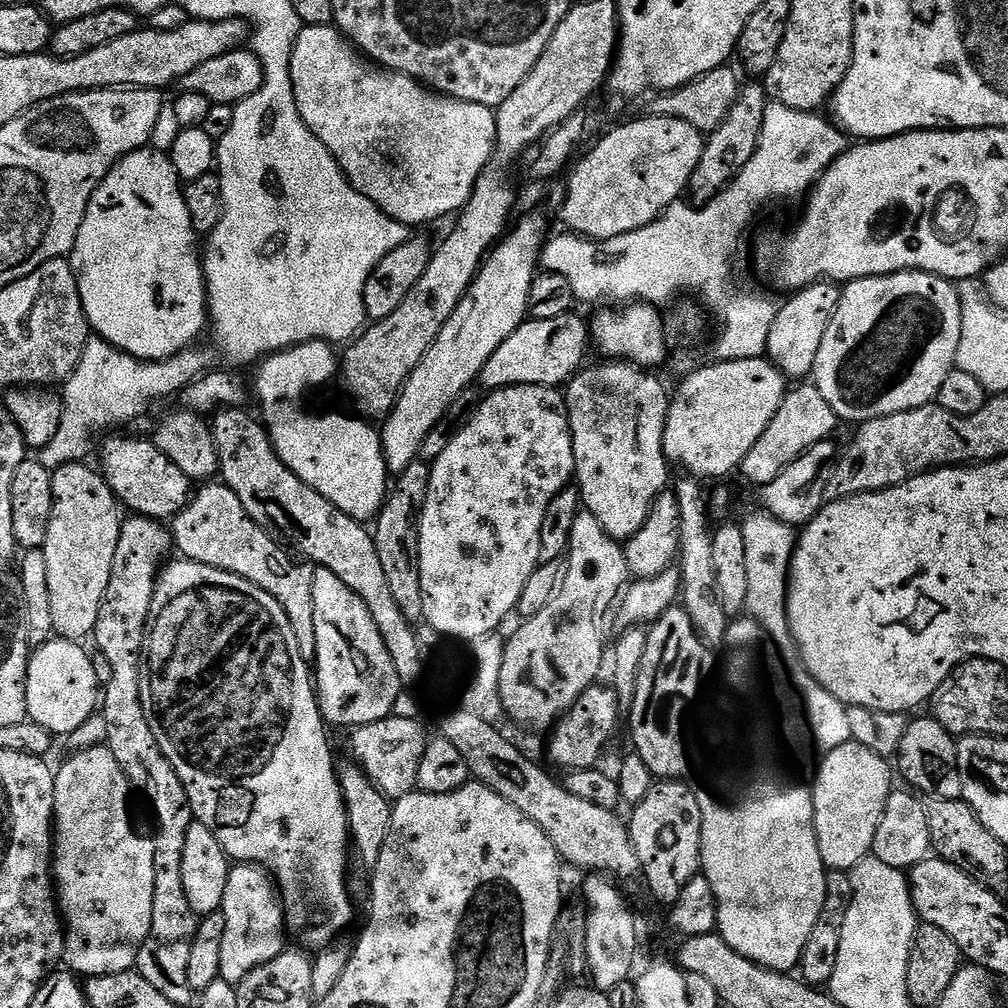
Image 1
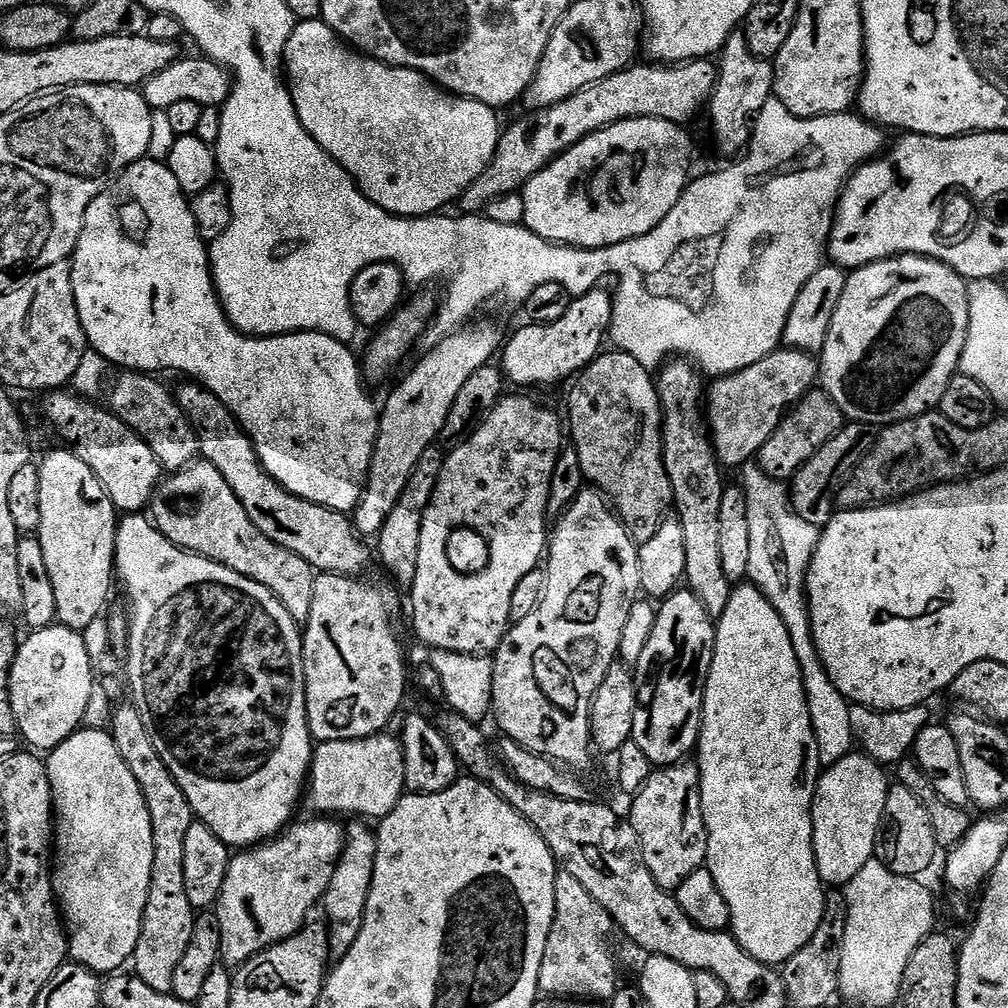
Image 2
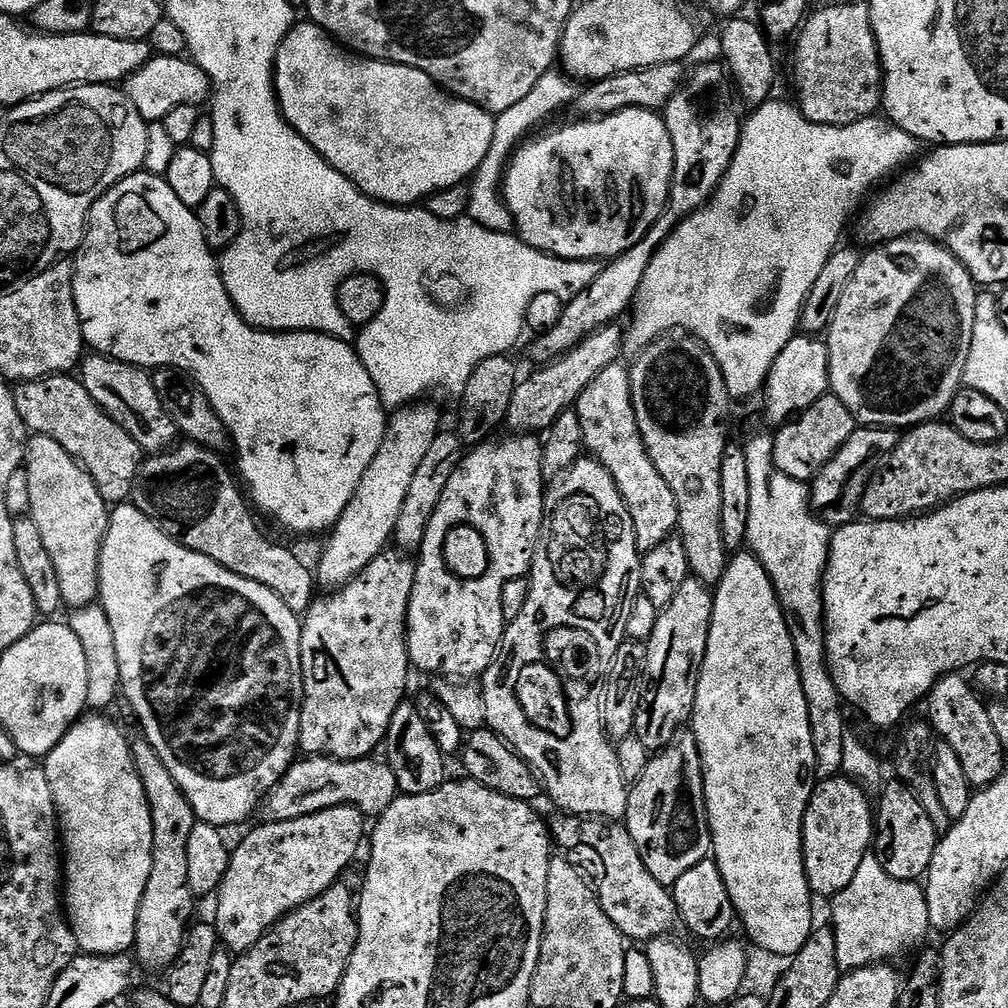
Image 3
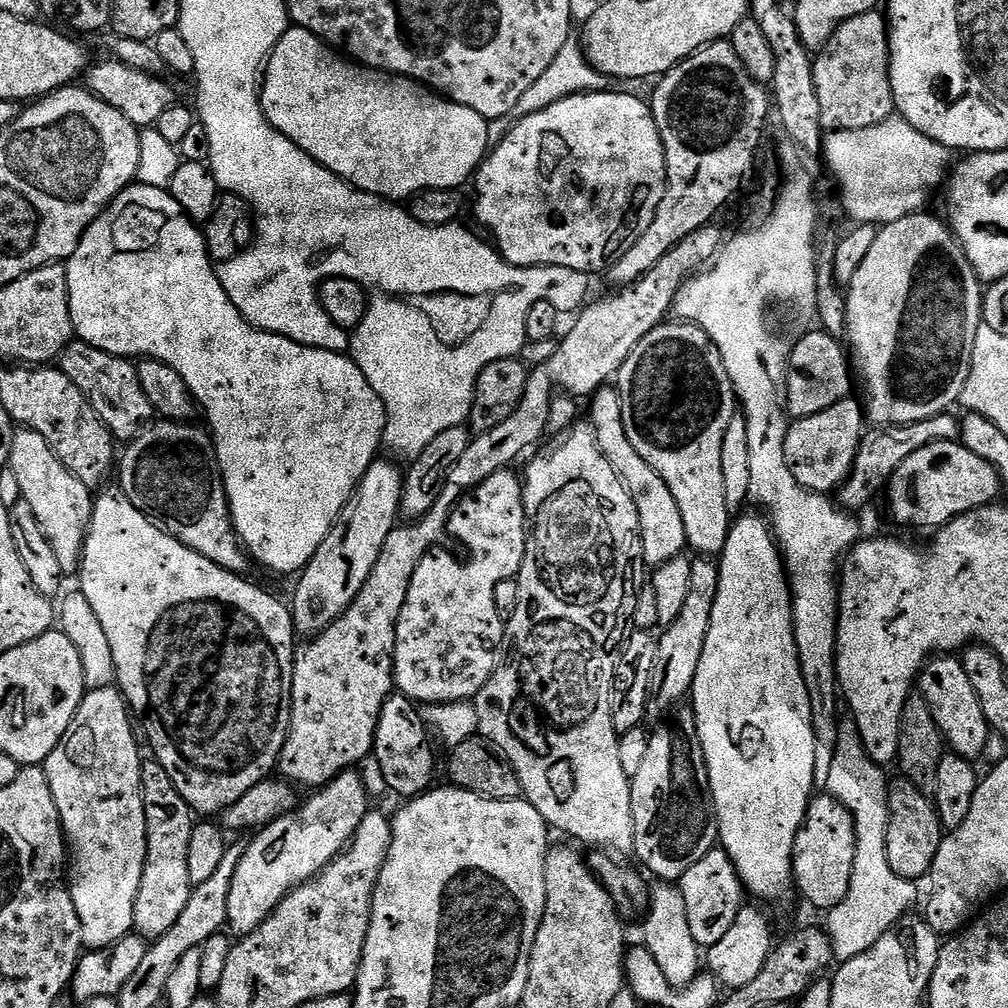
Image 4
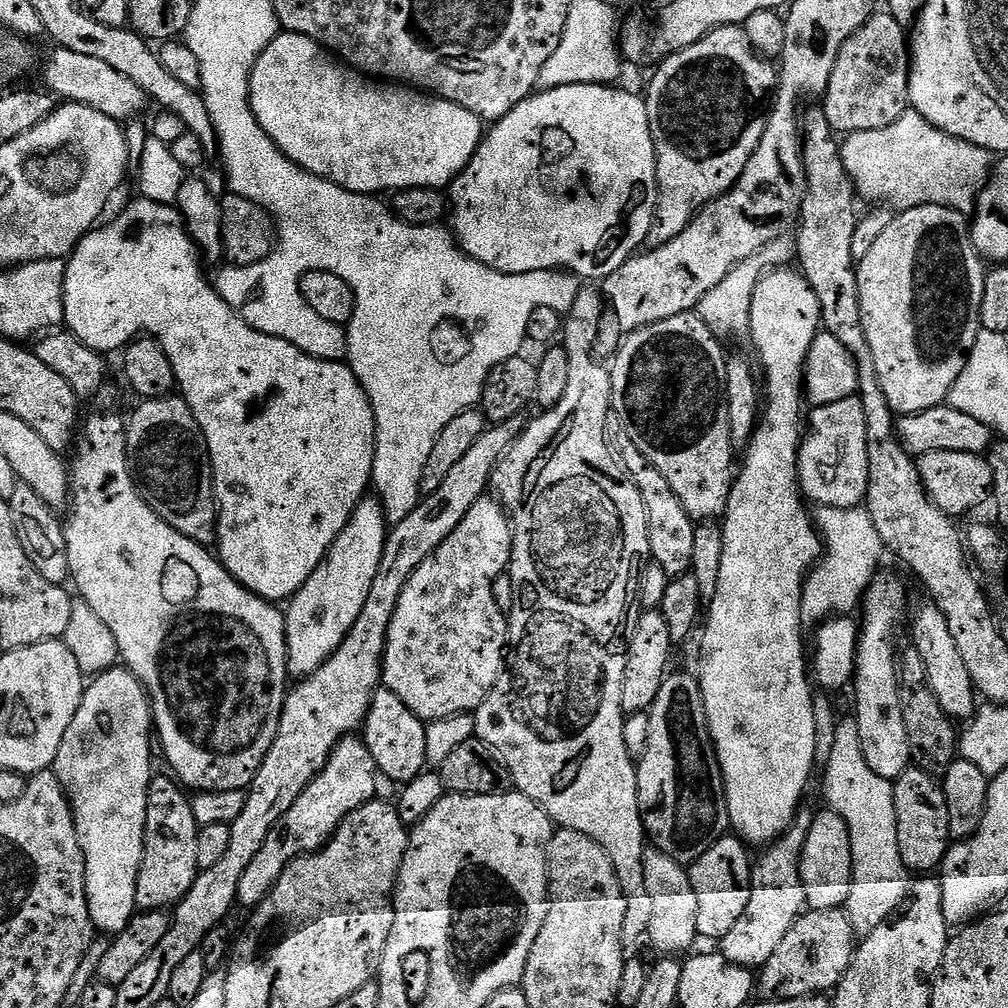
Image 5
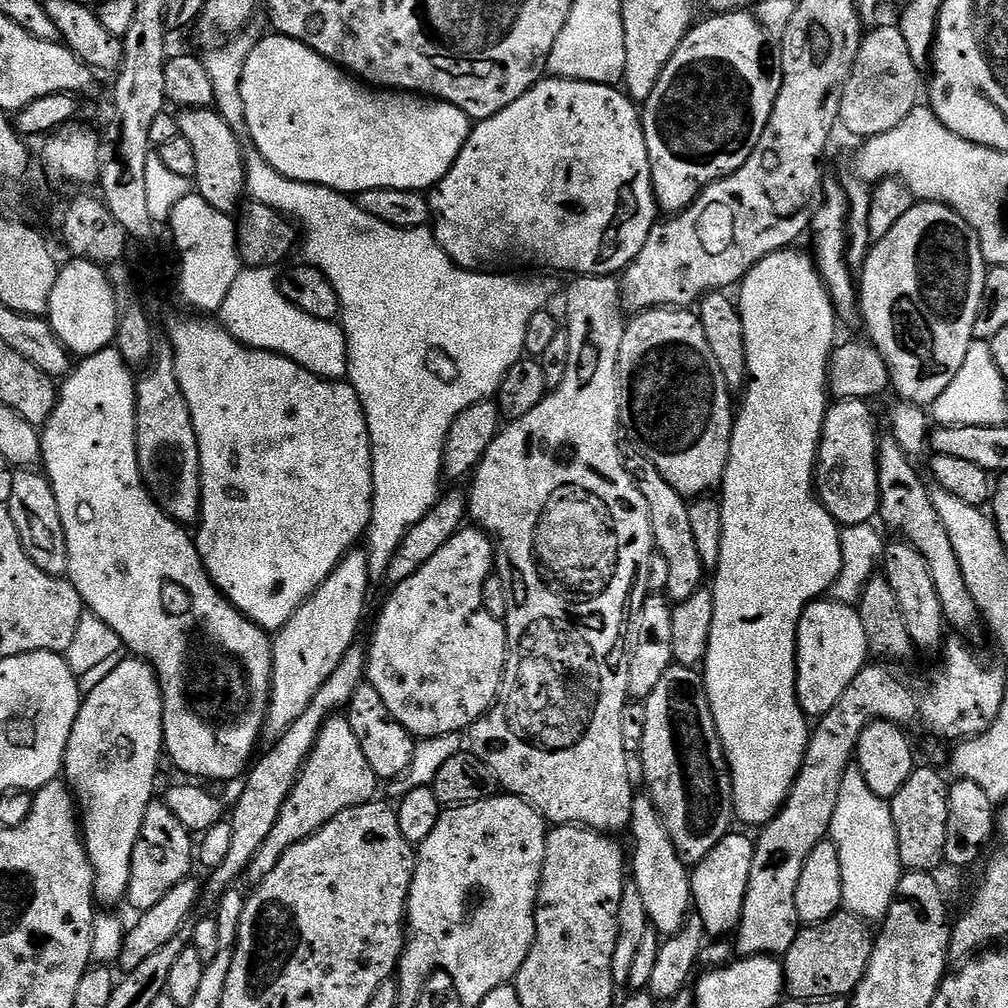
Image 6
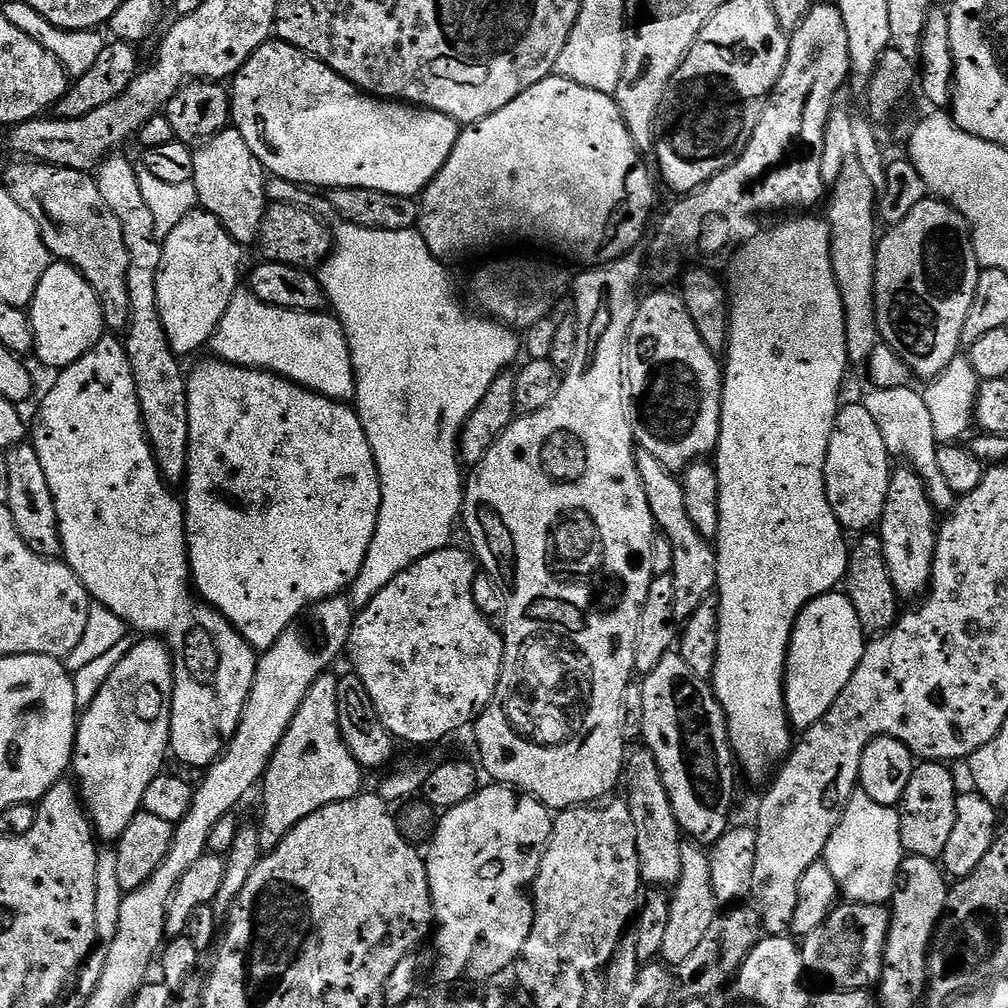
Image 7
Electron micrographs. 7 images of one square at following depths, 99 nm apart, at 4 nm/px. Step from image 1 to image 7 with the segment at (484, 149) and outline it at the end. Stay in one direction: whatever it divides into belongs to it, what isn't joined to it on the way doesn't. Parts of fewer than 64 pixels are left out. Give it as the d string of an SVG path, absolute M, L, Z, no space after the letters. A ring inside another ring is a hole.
M279 38L269 39L268 43L259 48L249 60L242 65L230 84L230 99L232 102L231 123L246 138L246 146L254 150L254 158L262 162L265 169L273 177L288 180L297 186L309 186L313 184L316 188L331 190L334 188L365 188L366 190L382 190L386 194L398 194L399 196L419 197L428 183L442 170L442 166L450 158L454 150L456 140L461 134L461 125L441 112L432 112L429 108L417 108L407 102L385 100L375 96L369 96L353 86L346 78L342 78L330 66L326 66L320 60L309 56L293 44L288 44Z

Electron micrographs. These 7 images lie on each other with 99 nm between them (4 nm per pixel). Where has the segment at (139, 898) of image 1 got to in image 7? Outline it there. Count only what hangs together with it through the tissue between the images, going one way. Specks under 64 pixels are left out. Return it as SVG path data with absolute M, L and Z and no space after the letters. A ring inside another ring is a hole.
M140 638L135 641L133 648L120 662L118 666L114 666L114 670L110 674L110 678L106 678L106 682L102 686L102 690L98 690L98 694L94 698L94 702L90 702L88 708L83 709L79 713L78 723L76 725L76 751L72 754L71 771L76 772L74 775L75 783L78 785L80 799L84 801L85 809L88 813L88 819L91 820L93 829L101 841L109 840L115 842L119 840L121 834L126 830L126 826L130 826L130 822L137 816L144 807L144 795L146 794L146 786L150 786L150 782L154 782L156 776L161 775L164 764L164 755L167 757L170 752L168 739L170 738L170 722L168 717L172 715L172 653L168 651L167 643L160 638Z

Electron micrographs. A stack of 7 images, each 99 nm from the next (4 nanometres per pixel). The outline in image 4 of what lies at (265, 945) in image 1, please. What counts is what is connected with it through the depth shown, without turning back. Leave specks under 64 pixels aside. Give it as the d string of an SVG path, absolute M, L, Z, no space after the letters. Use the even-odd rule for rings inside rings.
M356 770L341 772L335 780L313 791L308 801L301 803L289 815L278 818L274 823L266 825L255 833L252 841L247 841L242 862L238 862L238 870L234 870L234 878L230 882L230 906L228 907L227 931L233 937L248 936L270 913L300 884L312 880L327 864L339 856L352 842L352 836L362 826L362 818L370 811L368 792L364 789L364 780Z

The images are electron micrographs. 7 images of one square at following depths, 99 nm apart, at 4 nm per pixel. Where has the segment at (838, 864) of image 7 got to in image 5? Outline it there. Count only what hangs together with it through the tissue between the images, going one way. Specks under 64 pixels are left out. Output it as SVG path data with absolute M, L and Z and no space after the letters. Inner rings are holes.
M817 695L812 705L816 723L816 763L822 768L825 763L824 800L828 803L825 805L846 824L852 847L852 881L846 911L857 933L867 934L903 905L910 888L910 873L898 854L893 781L874 774L874 770L866 766L856 719L848 718L836 724L832 704L824 696Z

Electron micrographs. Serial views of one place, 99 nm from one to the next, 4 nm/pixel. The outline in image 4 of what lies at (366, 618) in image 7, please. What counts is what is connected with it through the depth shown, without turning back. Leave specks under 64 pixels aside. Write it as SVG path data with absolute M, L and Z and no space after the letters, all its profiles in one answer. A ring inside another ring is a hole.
M512 470L495 472L490 474L490 478L486 478L477 488L466 492L458 503L456 509L450 514L448 519L449 537L456 539L456 544L460 548L464 548L464 552L468 556L455 556L452 552L440 552L441 550L431 551L426 554L426 558L422 558L422 562L418 562L418 566L414 570L414 578L410 590L406 594L406 602L402 606L402 614L398 614L398 622L396 623L396 645L394 646L394 666L392 667L392 675L394 677L395 687L398 689L399 695L408 697L413 702L425 704L453 704L459 700L471 701L486 686L486 682L490 682L490 678L496 673L498 667L498 655L496 651L501 651L502 645L505 643L504 629L506 627L505 617L500 615L498 606L495 605L495 587L503 580L513 579L520 574L520 567L524 561L526 554L526 546L528 545L528 518L524 515L524 485L521 477L512 473Z

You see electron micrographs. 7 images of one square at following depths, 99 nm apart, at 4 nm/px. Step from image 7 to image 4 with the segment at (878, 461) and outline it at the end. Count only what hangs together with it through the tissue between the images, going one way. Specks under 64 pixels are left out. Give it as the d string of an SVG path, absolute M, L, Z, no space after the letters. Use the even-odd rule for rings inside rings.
M856 398L834 402L834 406L822 410L822 414L793 419L786 434L786 466L790 466L790 474L812 492L835 493L852 473L865 431L866 413Z

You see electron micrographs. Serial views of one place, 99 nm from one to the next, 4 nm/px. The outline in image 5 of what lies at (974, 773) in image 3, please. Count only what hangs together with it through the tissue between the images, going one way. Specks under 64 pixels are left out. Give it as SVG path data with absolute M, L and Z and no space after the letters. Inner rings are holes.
M933 602L925 603L926 604L922 605L916 613L913 611L910 616L910 624L912 620L911 647L918 650L923 664L926 665L928 685L934 694L934 698L938 698L938 706L942 706L944 713L954 722L961 722L960 720L964 720L963 722L971 721L978 711L978 703L976 704L976 700L978 701L978 693L972 686L972 679L966 670L966 661L961 659L957 647L954 646L953 635L950 634L949 623L946 620L946 616L942 614L942 610Z

